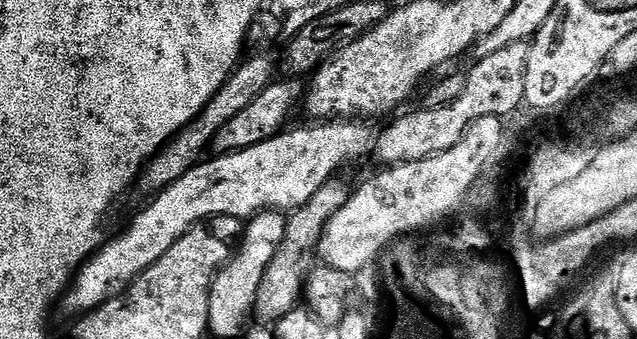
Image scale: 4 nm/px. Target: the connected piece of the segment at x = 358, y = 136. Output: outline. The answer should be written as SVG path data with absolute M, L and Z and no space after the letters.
M316 122L311 126L313 128L296 128L293 127L291 130L285 130L280 133L280 135L270 138L266 142L262 142L258 146L250 146L246 150L241 152L226 152L223 154L213 155L211 158L205 159L203 162L195 164L195 166L188 171L186 174L182 174L182 178L178 178L178 182L174 182L170 186L166 186L160 192L155 193L154 198L132 221L128 224L128 229L125 230L121 236L116 236L109 239L107 242L101 244L100 249L97 250L91 256L89 260L85 260L83 264L80 265L76 270L76 275L72 278L72 283L69 284L67 292L63 293L62 305L68 312L80 312L79 314L87 314L92 312L96 308L101 308L102 305L108 300L113 300L114 297L120 296L127 290L129 286L136 281L139 276L144 273L150 266L154 266L154 262L158 262L158 258L162 258L162 254L166 254L166 250L170 250L170 246L174 246L174 242L178 242L178 238L182 238L186 235L188 231L194 227L195 224L199 224L201 220L209 220L211 216L238 216L241 218L251 218L258 212L263 212L265 210L275 210L285 214L291 213L293 210L302 208L304 205L310 202L310 198L314 198L314 194L318 194L318 190L322 185L324 185L328 180L333 179L337 175L336 172L339 170L343 164L348 164L351 160L356 160L364 151L369 151L370 145L374 140L374 132L371 132L367 128L367 123L364 122Z

